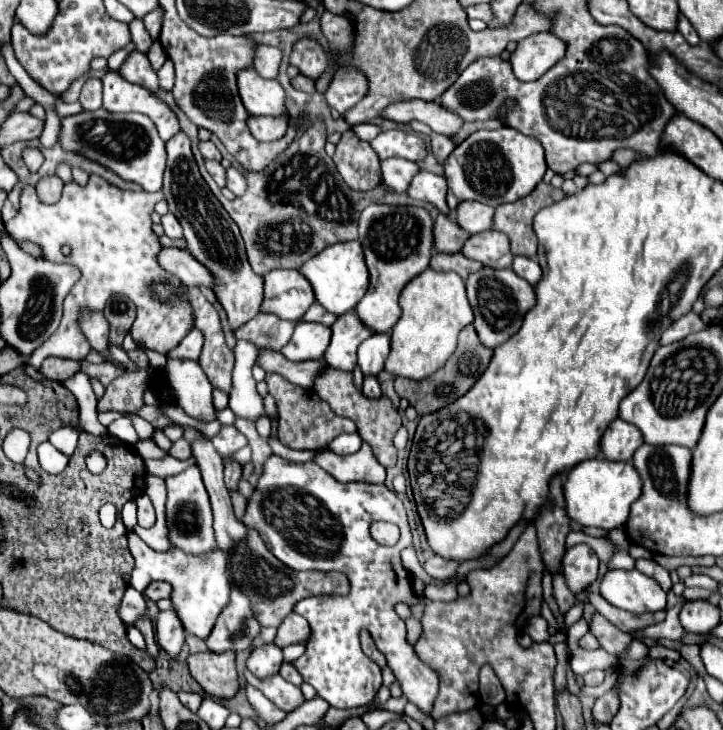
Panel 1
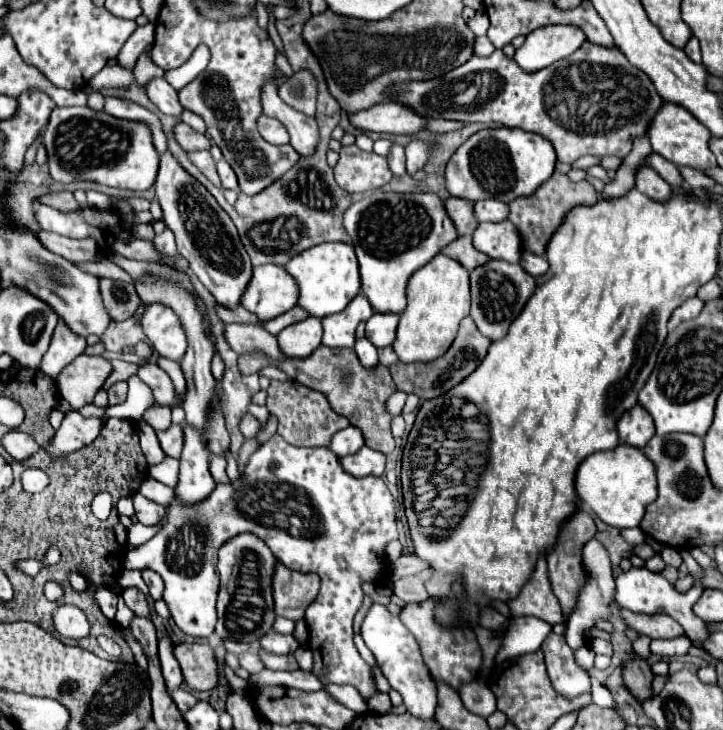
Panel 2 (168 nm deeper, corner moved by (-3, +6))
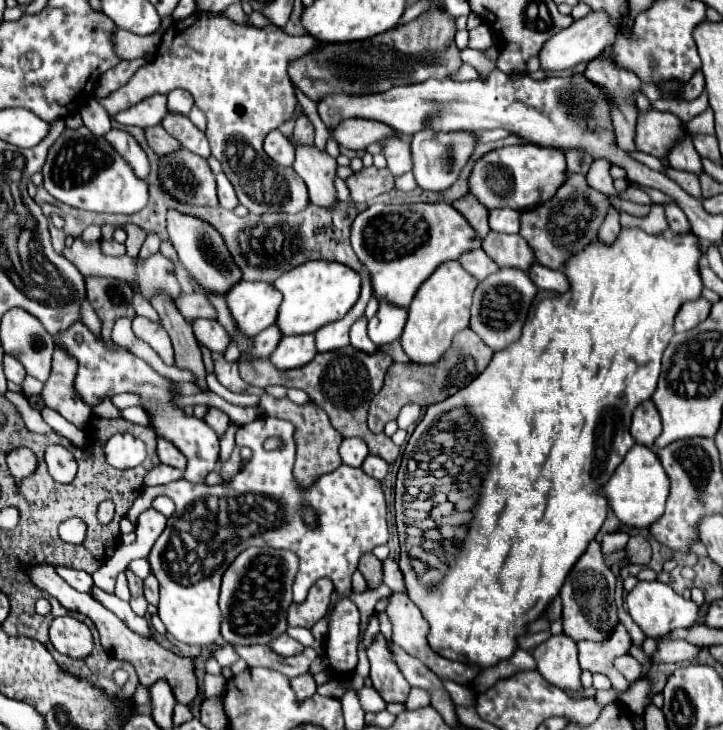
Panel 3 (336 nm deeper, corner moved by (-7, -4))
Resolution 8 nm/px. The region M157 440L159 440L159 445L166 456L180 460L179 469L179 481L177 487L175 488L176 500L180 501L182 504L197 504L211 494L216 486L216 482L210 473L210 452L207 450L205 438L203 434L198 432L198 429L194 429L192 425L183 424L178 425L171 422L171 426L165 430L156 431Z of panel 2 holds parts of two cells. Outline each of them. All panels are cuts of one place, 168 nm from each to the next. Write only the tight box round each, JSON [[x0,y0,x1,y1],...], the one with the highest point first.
[[156,422,184,460],[175,424,216,504]]

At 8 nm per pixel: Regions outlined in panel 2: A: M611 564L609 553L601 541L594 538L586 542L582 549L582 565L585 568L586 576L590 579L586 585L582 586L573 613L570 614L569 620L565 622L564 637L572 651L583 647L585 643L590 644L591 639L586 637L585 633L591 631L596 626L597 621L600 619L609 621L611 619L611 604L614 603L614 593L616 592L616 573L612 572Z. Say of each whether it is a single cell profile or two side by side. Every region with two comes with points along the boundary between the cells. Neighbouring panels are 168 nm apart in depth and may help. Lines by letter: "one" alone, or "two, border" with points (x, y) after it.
A: one

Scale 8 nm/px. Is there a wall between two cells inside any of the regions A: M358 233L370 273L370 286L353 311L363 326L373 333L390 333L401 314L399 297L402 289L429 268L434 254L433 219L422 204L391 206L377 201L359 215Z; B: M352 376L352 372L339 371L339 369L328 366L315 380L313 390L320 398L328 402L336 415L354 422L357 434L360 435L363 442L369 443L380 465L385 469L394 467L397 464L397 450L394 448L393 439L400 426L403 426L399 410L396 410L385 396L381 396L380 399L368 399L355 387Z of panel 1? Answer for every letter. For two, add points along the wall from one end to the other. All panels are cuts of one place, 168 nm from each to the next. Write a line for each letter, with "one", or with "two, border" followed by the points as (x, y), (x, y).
A: one
B: one

